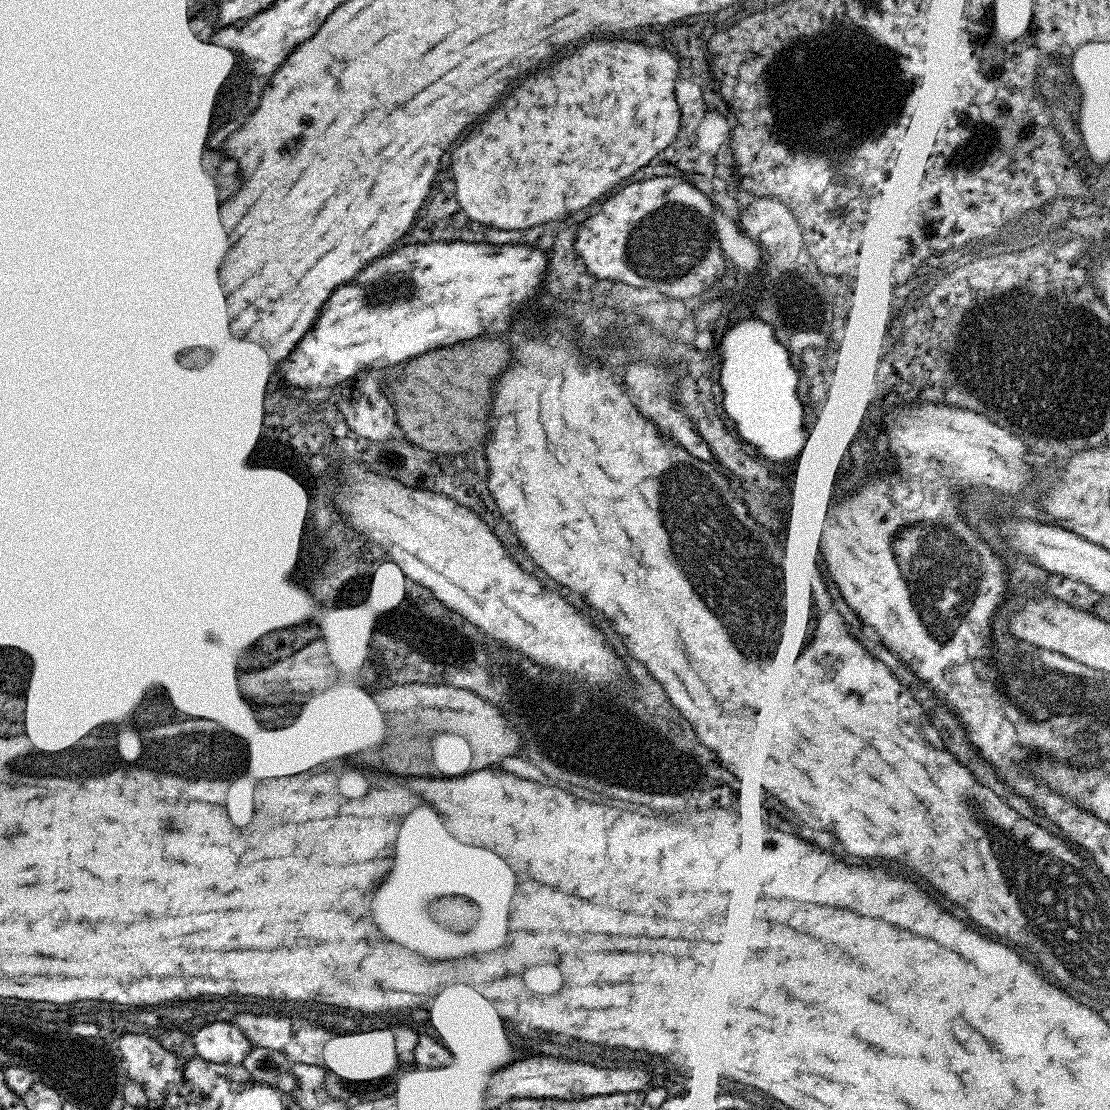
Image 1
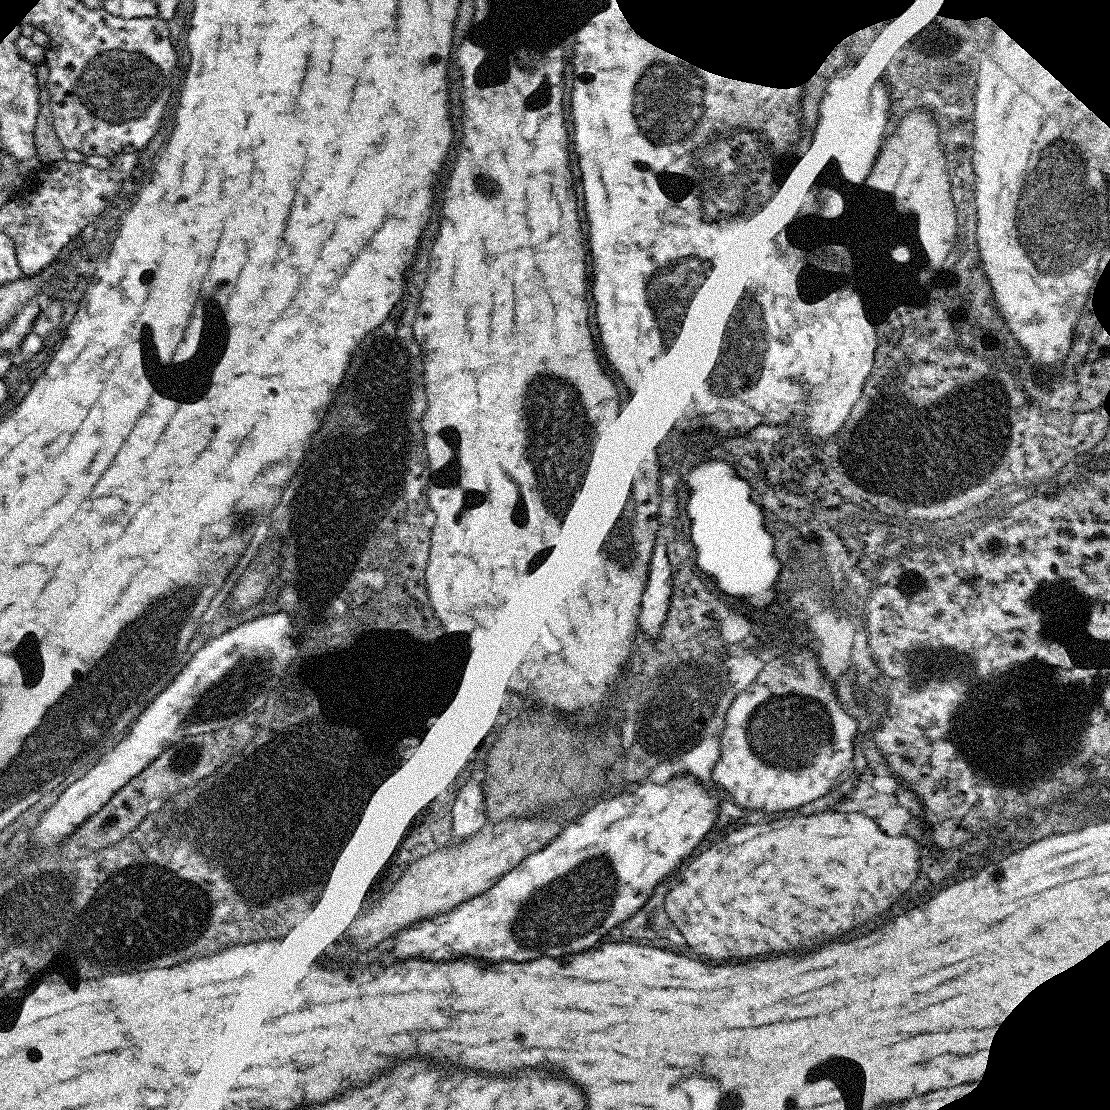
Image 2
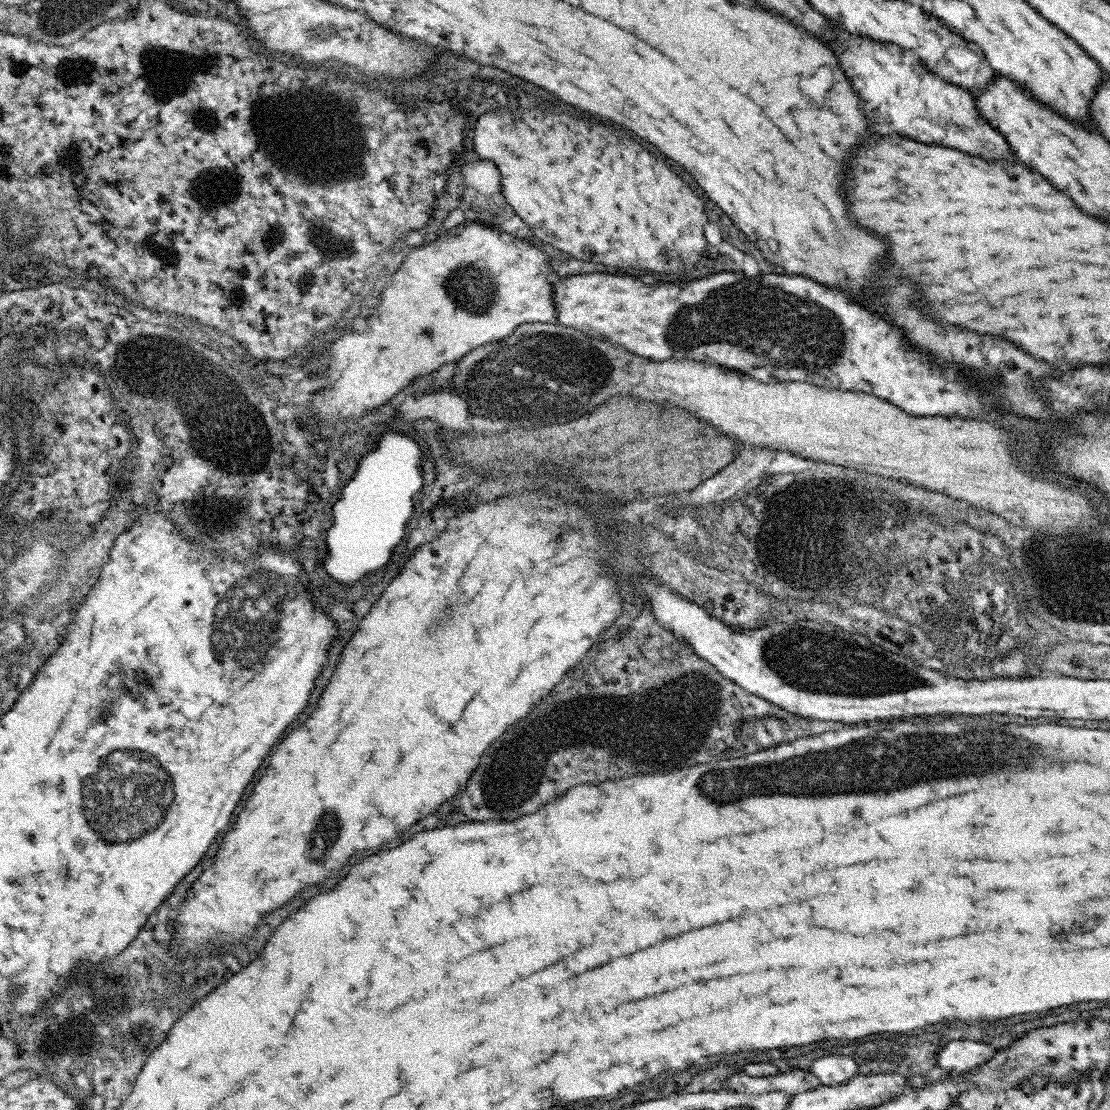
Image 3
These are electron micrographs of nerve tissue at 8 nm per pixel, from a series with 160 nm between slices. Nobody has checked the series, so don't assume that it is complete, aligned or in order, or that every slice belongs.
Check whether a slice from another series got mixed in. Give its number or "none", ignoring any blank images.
none

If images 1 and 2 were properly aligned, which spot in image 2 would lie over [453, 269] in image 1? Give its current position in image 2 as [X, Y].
[626, 882]

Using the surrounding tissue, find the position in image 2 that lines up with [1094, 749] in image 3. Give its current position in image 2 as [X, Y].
[3, 802]

